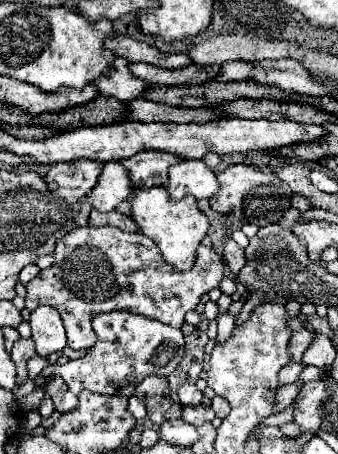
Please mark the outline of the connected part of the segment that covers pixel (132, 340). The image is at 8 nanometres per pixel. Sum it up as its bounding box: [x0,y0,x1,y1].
[35,312,183,396]

